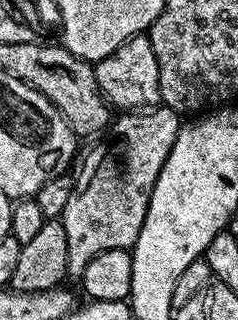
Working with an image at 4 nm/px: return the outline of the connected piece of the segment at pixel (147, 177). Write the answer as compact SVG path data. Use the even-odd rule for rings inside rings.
M165 105L151 107L149 109L134 109L129 113L122 115L111 122L108 130L97 140L98 144L91 149L86 155L86 160L82 163L82 172L76 175L74 179L74 188L72 189L72 197L68 197L68 205L64 205L64 213L61 217L61 223L64 225L64 234L68 237L68 265L66 266L67 276L80 277L84 273L84 269L88 265L88 261L92 261L92 257L96 257L96 253L104 253L108 249L130 249L133 248L136 237L140 237L140 229L144 225L144 217L148 213L148 205L152 197L152 189L156 185L156 181L160 177L160 169L164 169L164 161L168 161L168 153L172 153L172 145L176 145L176 137L180 130L179 112Z

